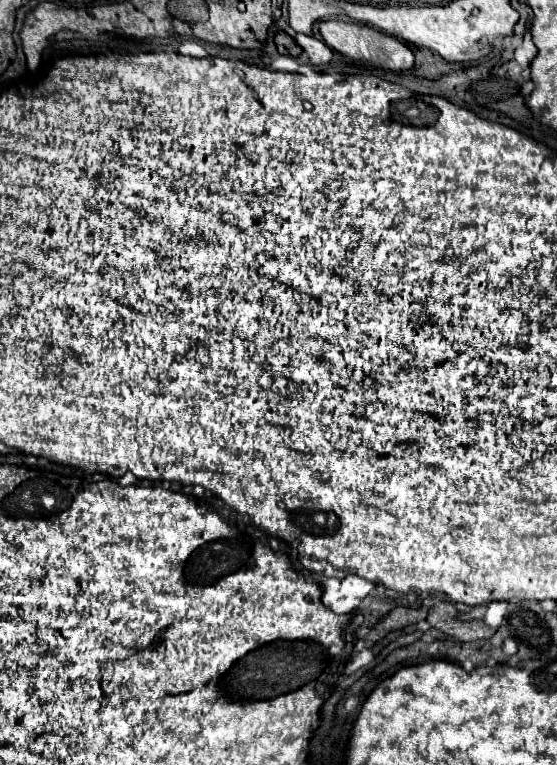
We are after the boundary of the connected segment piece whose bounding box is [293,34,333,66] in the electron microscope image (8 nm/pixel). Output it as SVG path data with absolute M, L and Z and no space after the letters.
M295 34L293 36L295 38L295 42L307 52L307 56L309 56L309 60L311 60L311 64L315 64L315 66L321 66L321 64L327 64L329 60L331 60L331 56L333 56L333 52L331 52L331 48L325 44L325 42L321 42L321 40L317 40L315 36L305 36L305 34Z

